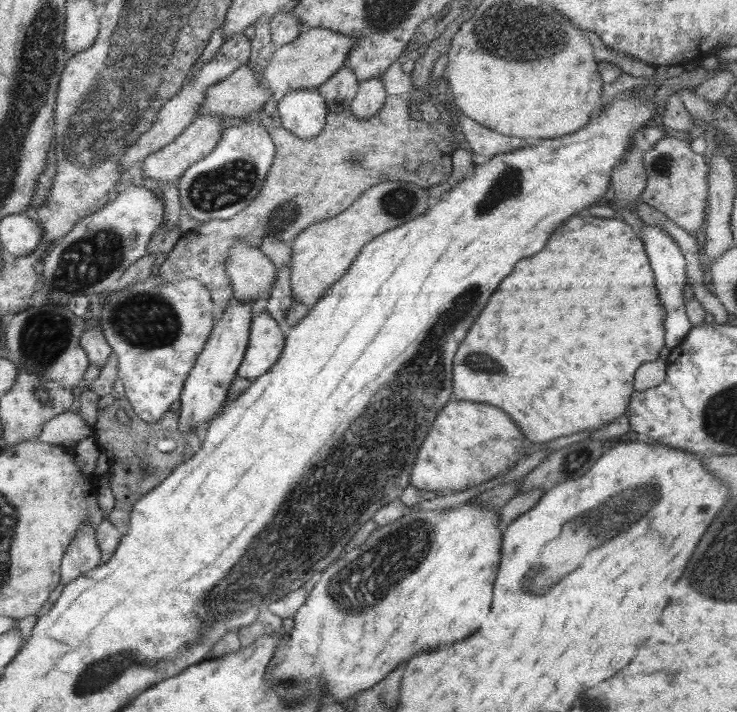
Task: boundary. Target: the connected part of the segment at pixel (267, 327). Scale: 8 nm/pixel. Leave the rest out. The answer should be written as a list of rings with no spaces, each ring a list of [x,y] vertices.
[[[266,311],[258,314],[251,320],[248,346],[237,376],[254,382],[272,369],[284,345],[285,336],[276,320]]]

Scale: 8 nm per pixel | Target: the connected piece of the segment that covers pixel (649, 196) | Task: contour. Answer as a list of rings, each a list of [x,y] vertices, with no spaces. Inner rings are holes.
[[[665,135],[652,150],[643,153],[647,174],[645,189],[639,198],[673,220],[680,228],[700,238],[706,218],[706,200],[709,195],[709,164],[702,154],[690,149],[690,142]]]

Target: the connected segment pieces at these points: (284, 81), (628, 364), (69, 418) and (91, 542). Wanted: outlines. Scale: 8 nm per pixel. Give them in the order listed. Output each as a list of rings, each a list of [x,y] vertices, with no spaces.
[[[316,27],[302,32],[293,42],[275,48],[263,70],[272,98],[279,101],[291,90],[316,89],[324,84],[340,67],[345,66],[348,51],[356,42],[356,39],[350,39],[340,32]]]
[[[576,214],[568,220],[563,220],[560,228],[552,232],[552,238],[548,240],[546,248],[538,252],[536,256],[530,256],[526,260],[520,260],[512,274],[500,282],[496,292],[490,296],[486,308],[480,312],[478,320],[470,328],[468,336],[460,344],[456,358],[454,358],[454,394],[458,400],[470,400],[470,402],[484,402],[492,404],[496,408],[502,408],[524,432],[530,444],[538,445],[564,436],[570,436],[582,430],[598,430],[604,424],[614,422],[620,418],[628,408],[630,394],[634,392],[634,372],[644,362],[652,362],[660,356],[660,350],[664,348],[664,306],[660,304],[660,298],[656,294],[654,286],[655,274],[648,264],[648,256],[644,249],[641,237],[634,233],[632,227],[626,224],[618,216],[612,218],[580,217]]]
[[[75,408],[48,419],[38,436],[33,436],[34,441],[72,450],[75,442],[84,437],[92,436],[93,426],[89,425]]]
[[[82,525],[63,554],[59,583],[66,585],[101,564],[95,528],[92,525]]]

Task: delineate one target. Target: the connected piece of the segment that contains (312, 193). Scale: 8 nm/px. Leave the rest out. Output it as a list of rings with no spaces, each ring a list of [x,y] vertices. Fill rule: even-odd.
[[[407,93],[388,95],[384,106],[369,118],[355,116],[350,108],[342,112],[329,112],[322,132],[314,138],[298,138],[284,127],[266,128],[275,144],[275,157],[258,196],[236,216],[228,220],[199,223],[196,228],[182,234],[174,248],[167,253],[166,261],[160,264],[159,276],[168,282],[185,279],[200,281],[210,292],[215,307],[214,315],[218,319],[232,303],[231,282],[226,276],[224,265],[234,243],[242,241],[250,247],[259,248],[262,238],[268,236],[287,243],[293,242],[305,228],[340,214],[370,186],[382,181],[408,181],[425,189],[444,181],[451,182],[453,152],[456,148],[466,148],[466,142],[445,118],[433,125],[412,119],[406,112],[409,102]],[[452,142],[457,142],[458,147],[452,145]]]

